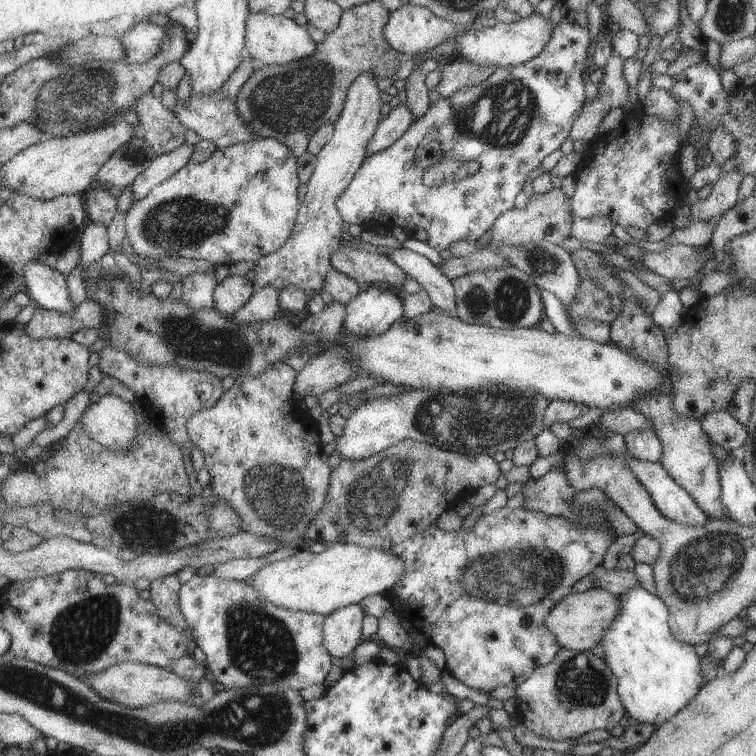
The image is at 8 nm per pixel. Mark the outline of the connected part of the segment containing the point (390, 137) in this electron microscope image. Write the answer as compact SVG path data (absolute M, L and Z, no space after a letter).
M398 103L377 126L366 150L367 155L391 146L414 121L409 107L405 103Z

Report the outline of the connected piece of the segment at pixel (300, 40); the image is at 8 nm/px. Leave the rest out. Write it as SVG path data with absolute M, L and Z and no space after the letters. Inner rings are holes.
M248 13L245 27L244 53L257 59L261 65L282 65L305 59L315 53L315 44L309 38L305 25L295 24L283 15Z

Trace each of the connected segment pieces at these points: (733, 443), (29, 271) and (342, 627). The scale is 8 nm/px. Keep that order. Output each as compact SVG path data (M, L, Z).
M710 410L699 421L705 436L727 452L739 452L746 441L746 427L737 422L726 410Z
M33 261L26 264L24 273L26 282L25 292L29 295L30 301L36 306L56 310L63 314L73 314L76 311L77 306L71 302L67 277L62 272L59 272L57 267L50 268L41 262Z
M353 603L330 612L324 617L322 638L333 658L351 655L353 648L363 639L361 630L363 612Z

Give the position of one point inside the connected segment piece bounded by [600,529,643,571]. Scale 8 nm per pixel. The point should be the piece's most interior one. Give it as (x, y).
(618, 554)

